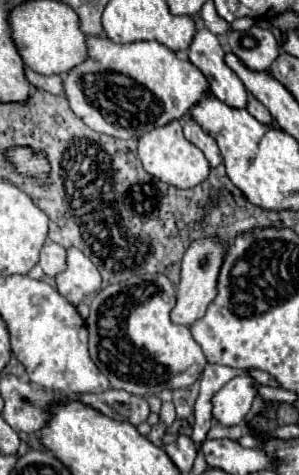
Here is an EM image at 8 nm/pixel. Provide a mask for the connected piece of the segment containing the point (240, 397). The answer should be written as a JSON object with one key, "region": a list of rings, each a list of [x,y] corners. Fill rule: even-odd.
{"region":[[[236,376],[228,384],[224,384],[212,396],[212,418],[222,426],[240,424],[256,396],[254,380],[250,376]]]}

